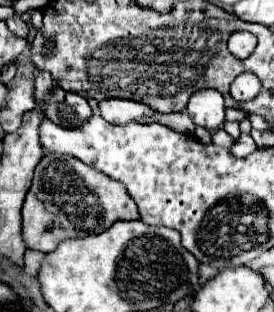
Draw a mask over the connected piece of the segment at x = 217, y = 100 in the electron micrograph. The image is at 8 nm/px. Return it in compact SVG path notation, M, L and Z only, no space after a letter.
M212 88L194 92L188 102L188 114L196 126L202 126L206 130L218 130L224 122L224 98L220 92L214 92Z

